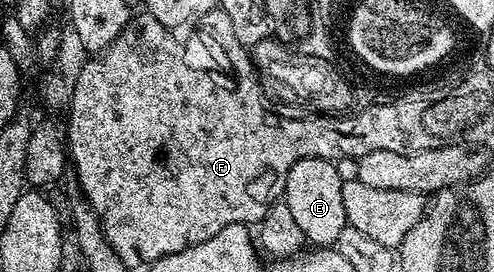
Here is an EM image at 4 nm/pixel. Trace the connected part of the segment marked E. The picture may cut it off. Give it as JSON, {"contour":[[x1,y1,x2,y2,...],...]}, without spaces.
{"contour":[[297,159,294,167,290,167,290,175,286,179,283,200,291,207,291,214,302,227,305,242,316,247,335,246,338,235,342,235,348,224,346,206,342,203,342,187,345,178,340,177,337,162,326,159]]}

